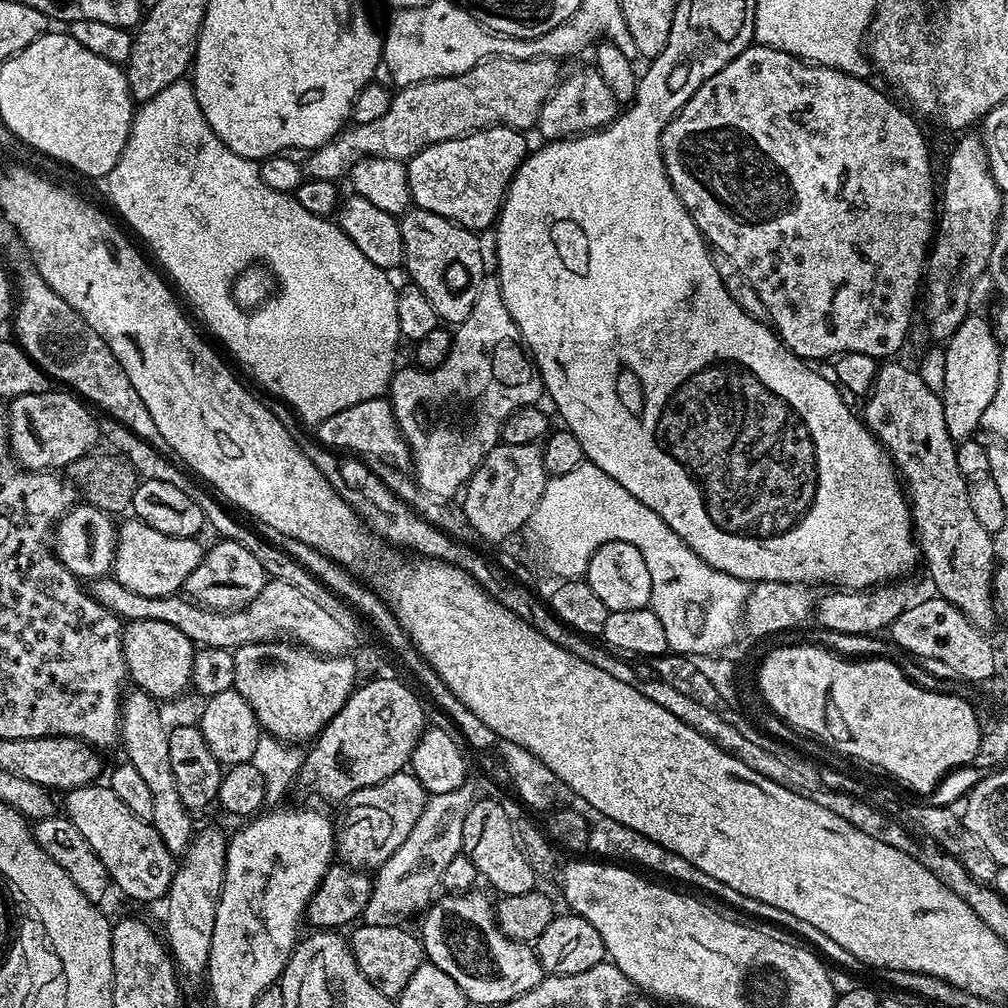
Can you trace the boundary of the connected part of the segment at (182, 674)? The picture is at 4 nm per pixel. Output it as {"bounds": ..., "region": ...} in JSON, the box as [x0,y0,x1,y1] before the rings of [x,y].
{"bounds":[123,620,194,700],"region":[[[134,620],[123,629],[124,661],[128,663],[130,680],[141,692],[147,692],[153,700],[172,700],[193,683],[194,642],[182,630],[170,626],[170,622]]]}

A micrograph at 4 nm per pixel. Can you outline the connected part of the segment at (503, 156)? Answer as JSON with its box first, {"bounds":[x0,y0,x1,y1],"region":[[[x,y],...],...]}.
{"bounds":[406,123,525,229],"region":[[[499,123],[417,152],[406,164],[412,204],[453,220],[463,228],[491,229],[512,176],[525,158],[524,136],[523,131]]]}

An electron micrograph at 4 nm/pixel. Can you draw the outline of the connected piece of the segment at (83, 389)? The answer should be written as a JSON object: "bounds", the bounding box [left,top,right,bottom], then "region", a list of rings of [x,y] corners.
{"bounds":[14,270,169,452],"region":[[[34,270],[22,273],[20,284],[18,280],[14,324],[15,320],[15,339],[45,376],[53,381],[61,380],[62,383],[69,384],[74,391],[85,396],[83,399],[89,405],[97,404],[98,407],[112,412],[108,413],[111,419],[126,425],[135,436],[141,436],[159,452],[169,451],[166,438],[158,434],[158,426],[154,423],[154,418],[150,418],[150,410],[146,410],[146,402],[138,398],[138,390],[134,390],[130,378],[126,378],[126,370],[122,370],[110,346],[106,346],[101,336],[94,334],[88,323]]]}

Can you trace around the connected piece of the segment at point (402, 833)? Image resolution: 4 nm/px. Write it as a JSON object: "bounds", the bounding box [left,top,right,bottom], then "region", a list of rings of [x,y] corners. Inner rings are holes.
{"bounds":[338,770,426,866],"region":[[[408,770],[396,772],[390,778],[378,782],[374,786],[366,786],[362,790],[353,792],[346,800],[348,809],[344,812],[344,829],[341,832],[339,829],[338,832],[338,850],[340,848],[345,858],[354,864],[352,866],[360,866],[356,864],[372,864],[371,866],[385,864],[394,854],[394,850],[398,850],[398,846],[402,846],[402,842],[406,842],[410,830],[414,830],[425,803],[426,789],[424,785],[420,783],[416,775]]]}

